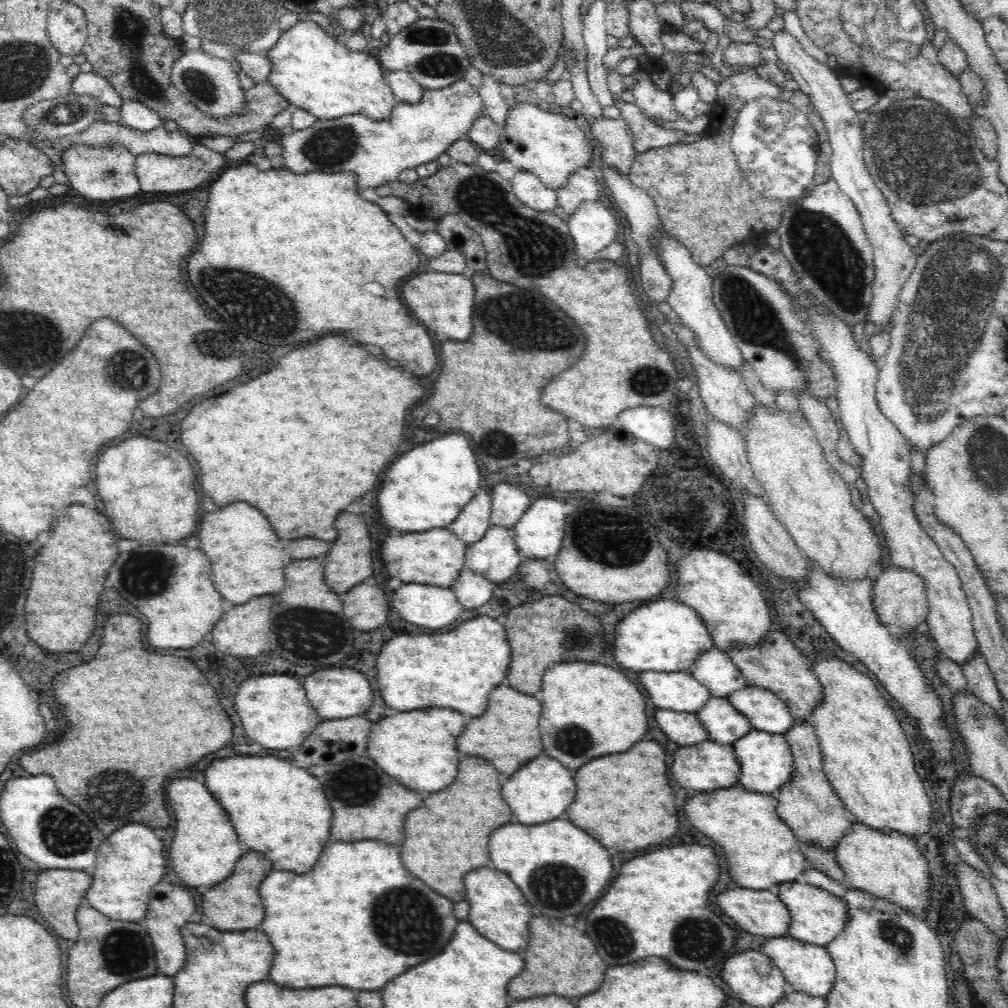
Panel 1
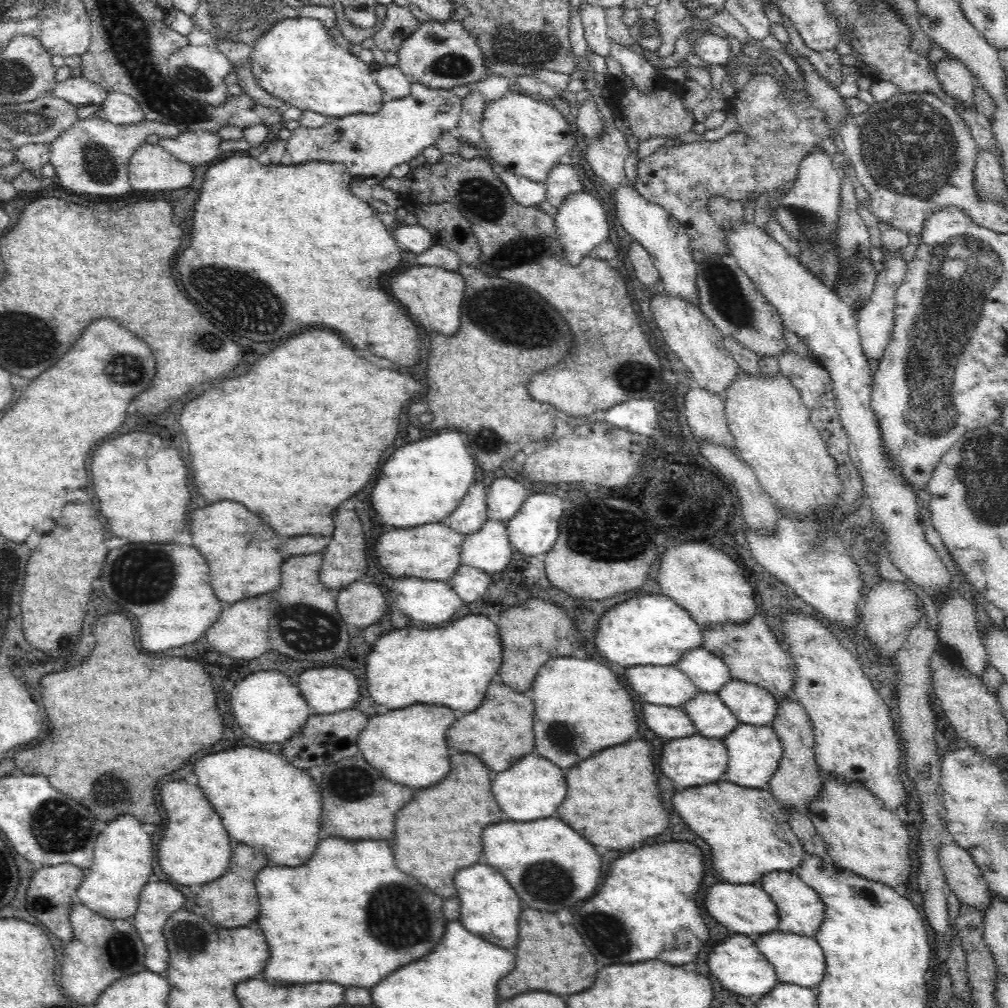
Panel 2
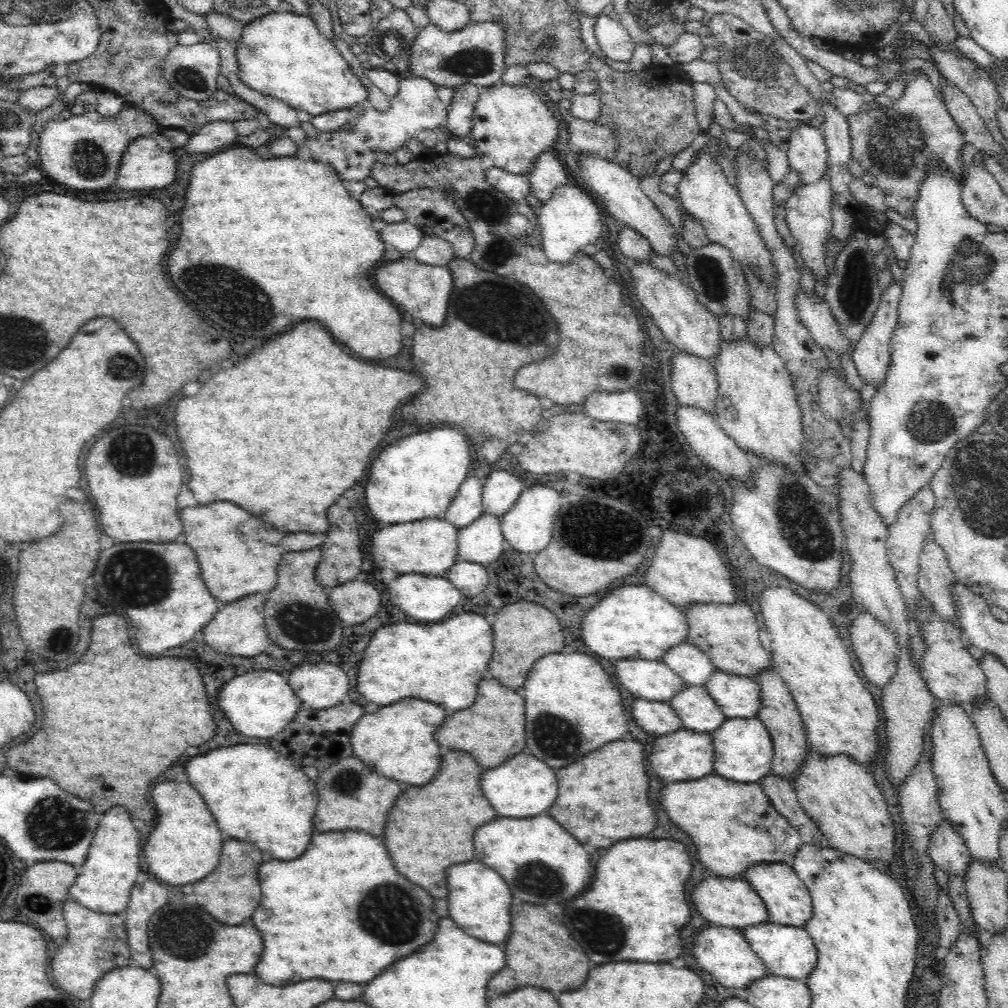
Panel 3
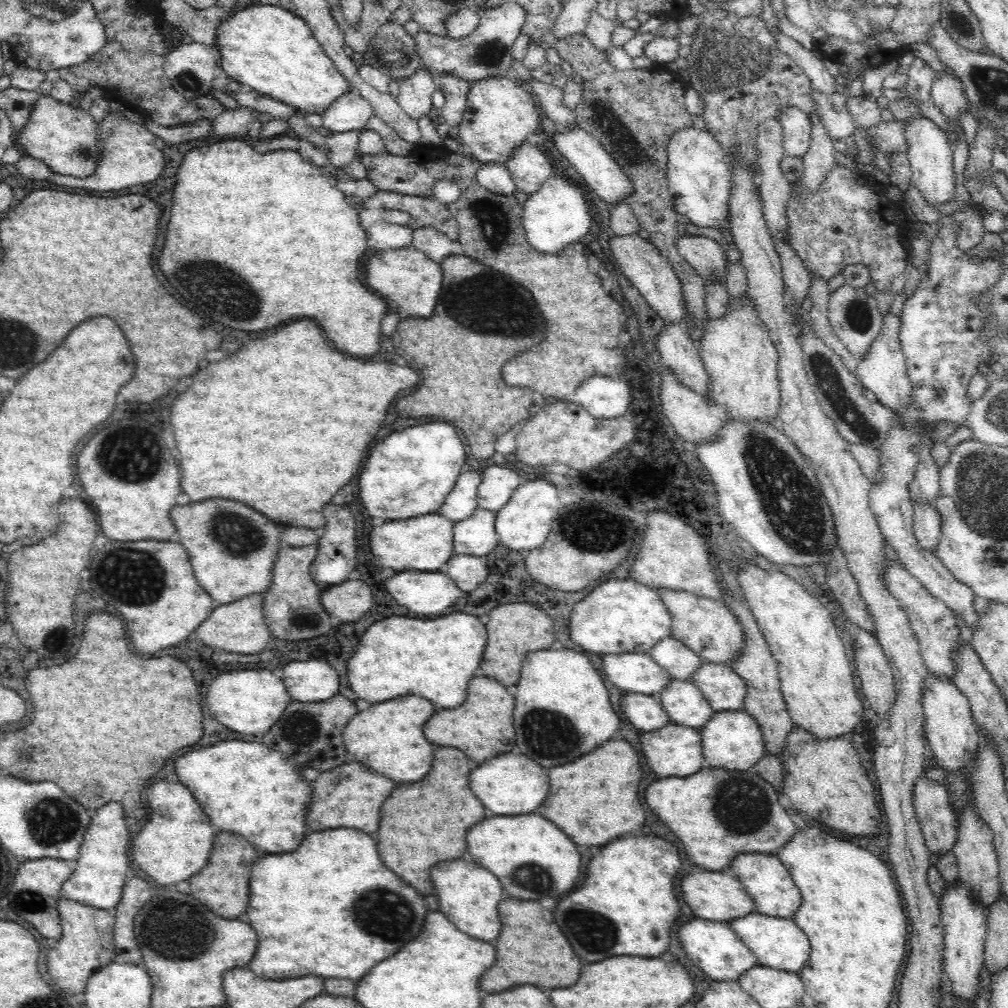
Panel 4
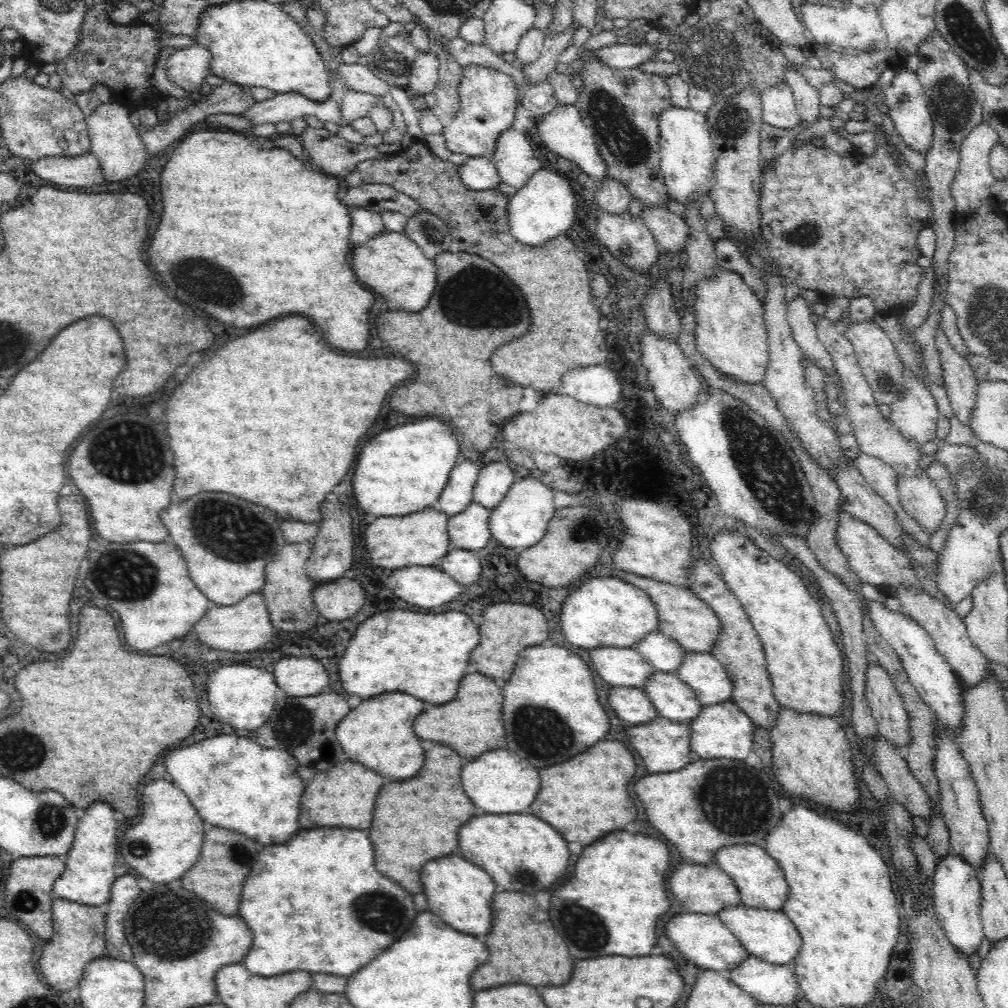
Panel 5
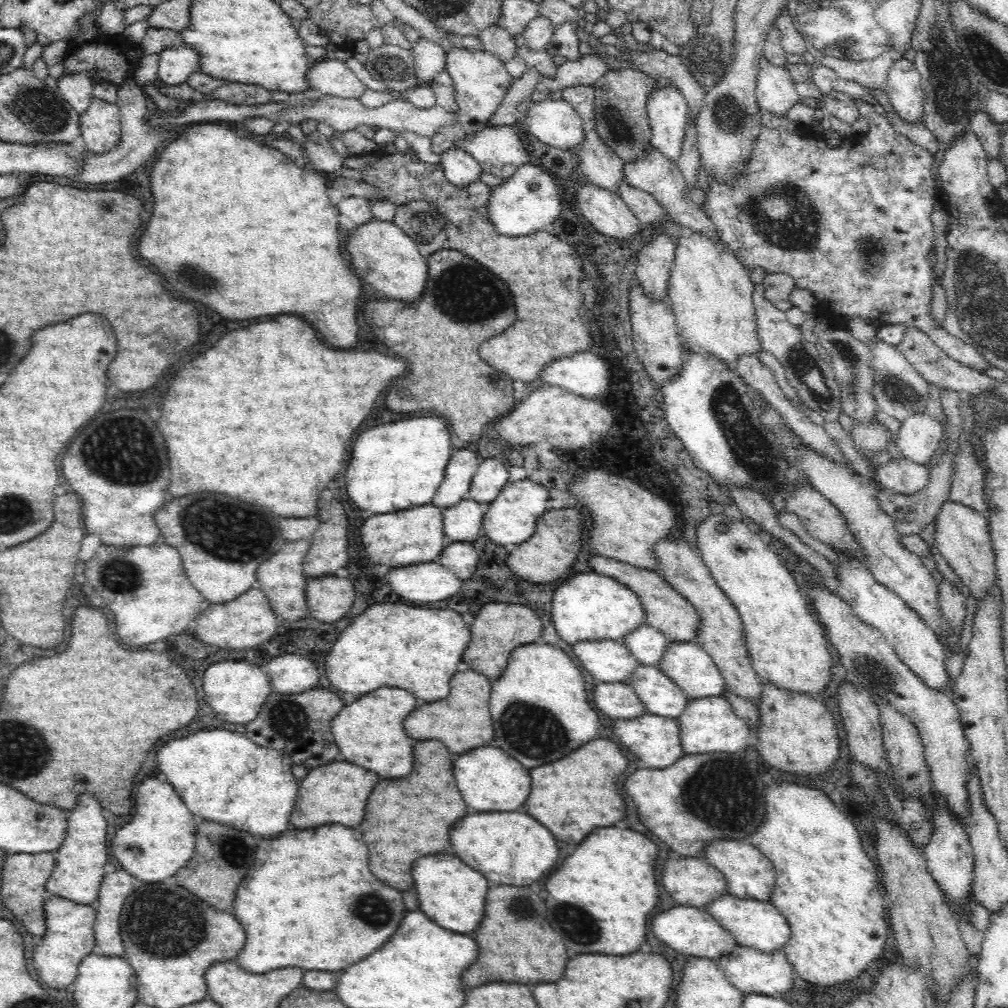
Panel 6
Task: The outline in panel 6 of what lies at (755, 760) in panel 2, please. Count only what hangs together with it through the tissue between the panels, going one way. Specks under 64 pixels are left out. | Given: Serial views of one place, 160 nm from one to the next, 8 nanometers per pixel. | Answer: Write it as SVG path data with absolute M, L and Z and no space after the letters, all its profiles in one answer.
M722 696L689 699L685 710L675 719L678 721L678 736L684 755L738 752L748 746L751 728L748 728L744 719L737 716L730 703Z

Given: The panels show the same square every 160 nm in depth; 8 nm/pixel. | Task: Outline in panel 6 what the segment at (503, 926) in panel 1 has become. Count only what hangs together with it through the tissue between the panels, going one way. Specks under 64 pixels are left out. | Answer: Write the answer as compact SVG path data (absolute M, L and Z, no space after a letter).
M440 852L418 858L418 862L414 862L412 866L412 878L419 910L428 918L434 918L438 926L454 930L458 934L468 934L478 926L484 914L484 896L488 892L488 884L484 876L480 876L476 870L466 866L458 858Z

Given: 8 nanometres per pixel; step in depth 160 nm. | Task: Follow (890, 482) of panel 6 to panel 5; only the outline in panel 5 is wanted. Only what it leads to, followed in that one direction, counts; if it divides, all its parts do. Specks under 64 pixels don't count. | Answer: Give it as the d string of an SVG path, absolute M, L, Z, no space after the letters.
M925 471L914 476L896 476L896 489L903 509L930 534L944 520L946 508L941 492Z

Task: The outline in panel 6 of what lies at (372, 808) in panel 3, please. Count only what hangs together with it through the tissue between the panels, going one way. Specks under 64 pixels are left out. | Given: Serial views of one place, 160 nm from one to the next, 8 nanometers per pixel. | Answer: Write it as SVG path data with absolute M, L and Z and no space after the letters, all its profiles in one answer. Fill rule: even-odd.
M334 762L330 770L314 770L306 776L304 782L300 782L290 822L302 830L310 826L330 824L330 822L344 824L344 826L356 826L362 822L366 798L376 786L376 782L378 778L374 772L354 766L350 762ZM316 796L332 796L332 798L316 798Z

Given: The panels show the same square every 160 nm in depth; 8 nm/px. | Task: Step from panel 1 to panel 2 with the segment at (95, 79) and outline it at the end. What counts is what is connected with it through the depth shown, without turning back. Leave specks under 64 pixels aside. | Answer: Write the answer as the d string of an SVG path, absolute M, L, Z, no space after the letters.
M68 77L64 81L56 82L48 93L52 97L58 97L82 108L87 104L102 104L107 90L99 84L90 82L84 77Z

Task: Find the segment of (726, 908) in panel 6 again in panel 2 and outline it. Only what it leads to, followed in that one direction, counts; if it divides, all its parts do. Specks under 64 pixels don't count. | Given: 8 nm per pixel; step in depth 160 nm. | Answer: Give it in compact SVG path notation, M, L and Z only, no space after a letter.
M777 929L758 936L755 943L758 950L768 959L768 963L774 967L779 982L815 990L823 980L826 969L824 951L814 936L803 936Z

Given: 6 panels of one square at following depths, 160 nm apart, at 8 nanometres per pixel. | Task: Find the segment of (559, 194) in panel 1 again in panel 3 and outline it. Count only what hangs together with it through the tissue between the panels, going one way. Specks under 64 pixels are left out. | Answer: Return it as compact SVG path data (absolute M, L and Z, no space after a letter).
M541 152L534 158L533 166L526 172L528 186L531 188L530 194L541 202L546 202L556 186L566 185L566 170L560 164L560 158L554 153L546 154Z

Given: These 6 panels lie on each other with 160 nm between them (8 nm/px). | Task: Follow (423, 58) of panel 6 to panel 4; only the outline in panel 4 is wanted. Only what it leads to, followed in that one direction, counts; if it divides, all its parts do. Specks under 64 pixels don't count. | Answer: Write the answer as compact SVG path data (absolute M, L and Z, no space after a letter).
M420 63L419 68L411 76L399 81L397 103L410 118L417 119L423 114L430 115L431 96L436 90L434 74L434 72L423 68Z

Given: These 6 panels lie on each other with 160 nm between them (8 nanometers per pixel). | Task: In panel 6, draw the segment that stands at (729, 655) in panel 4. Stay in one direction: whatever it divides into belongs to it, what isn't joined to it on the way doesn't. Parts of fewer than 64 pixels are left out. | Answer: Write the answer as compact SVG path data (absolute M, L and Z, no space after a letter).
M592 555L592 558L588 560L588 566L594 572L613 578L633 590L644 608L643 622L660 631L666 637L666 641L669 643L688 642L694 639L698 629L698 613L694 605L674 590L674 587L671 587L660 573L598 555Z

